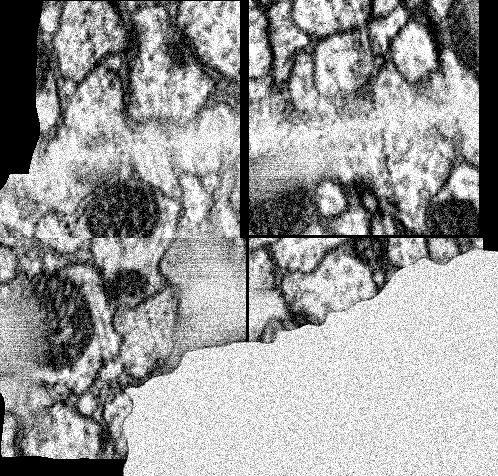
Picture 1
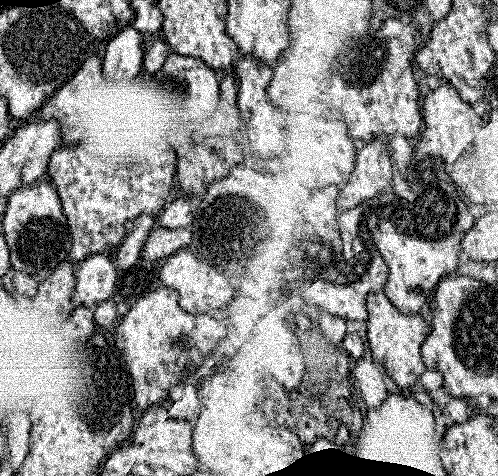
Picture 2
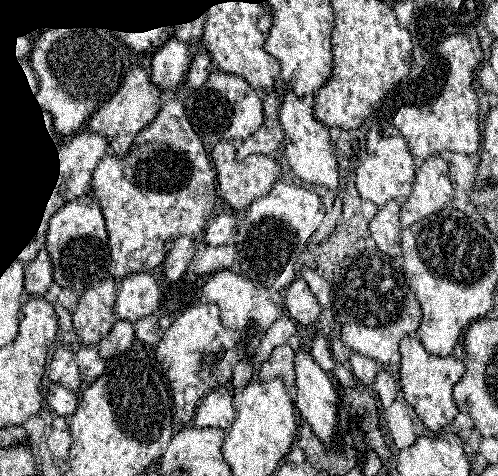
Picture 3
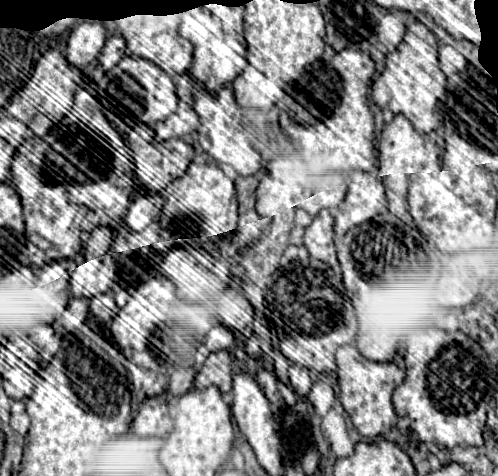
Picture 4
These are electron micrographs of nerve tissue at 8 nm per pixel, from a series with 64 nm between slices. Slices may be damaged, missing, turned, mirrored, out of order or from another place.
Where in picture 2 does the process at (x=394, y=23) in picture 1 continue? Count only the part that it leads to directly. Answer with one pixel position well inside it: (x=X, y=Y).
(x=154, y=59)

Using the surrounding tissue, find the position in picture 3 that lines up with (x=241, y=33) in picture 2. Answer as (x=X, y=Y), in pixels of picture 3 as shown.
(x=283, y=52)

